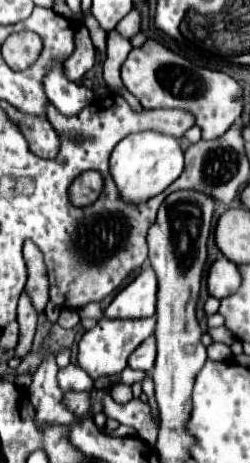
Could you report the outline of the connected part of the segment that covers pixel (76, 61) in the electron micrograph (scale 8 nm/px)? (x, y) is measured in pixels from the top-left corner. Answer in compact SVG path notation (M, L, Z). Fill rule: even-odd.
M76 25L76 51L66 59L66 75L70 81L80 81L88 69L92 69L96 49L90 41L88 29Z

